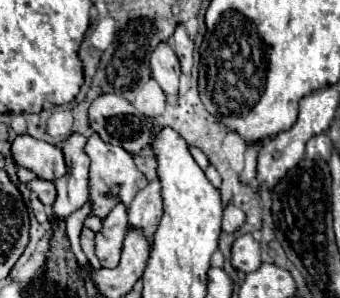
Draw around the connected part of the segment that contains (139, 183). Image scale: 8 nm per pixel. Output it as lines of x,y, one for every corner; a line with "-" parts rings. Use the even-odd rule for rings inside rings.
92,133
92,135
90,135
90,139
88,139
88,143
86,143
84,149
86,149
88,157
92,159
92,163
90,163
90,197
92,197
92,203
94,203
92,213
98,215
100,219
104,219
104,217
110,213
110,209
112,209
118,201
130,205
132,199
134,199
134,195
136,195
140,189
144,189
148,181
146,181
146,177
142,175
142,171
134,165
132,155
130,155
128,151
124,151
124,149
118,147
118,145
104,143
98,133
-
112,187
120,187
118,197
108,197
108,193
110,193

